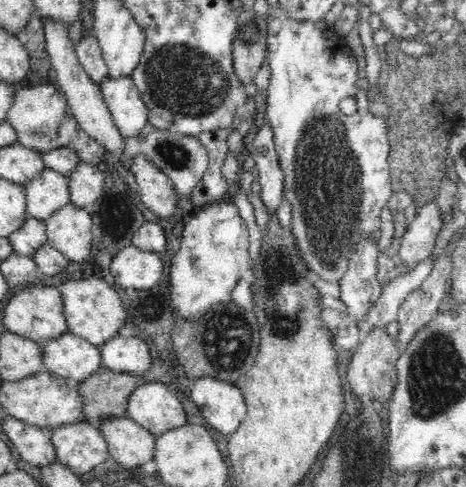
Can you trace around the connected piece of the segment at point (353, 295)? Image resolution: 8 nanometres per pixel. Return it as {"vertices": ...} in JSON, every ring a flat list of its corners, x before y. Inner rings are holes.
{"vertices":[[365,235,361,238,361,242,355,246,351,258,349,258,348,266,343,279,340,281,340,299,347,307,346,314,355,316,357,322,367,320,369,310,378,301,382,288,377,279,378,274,378,256,380,252,377,246,378,240,372,240]]}

